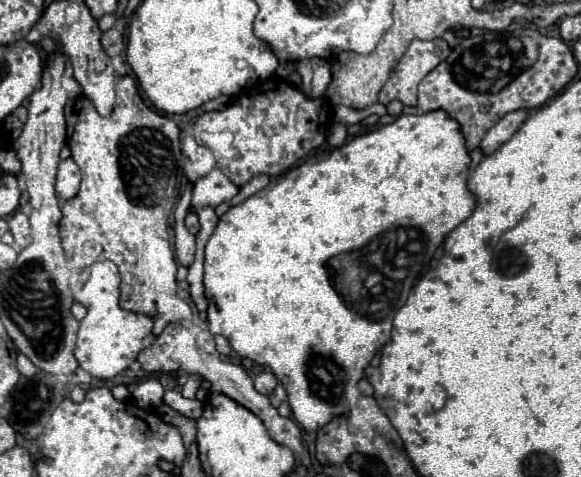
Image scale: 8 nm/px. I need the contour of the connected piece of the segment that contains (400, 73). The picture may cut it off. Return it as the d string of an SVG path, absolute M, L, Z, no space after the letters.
M442 38L436 40L414 40L406 54L400 58L394 68L390 80L380 90L378 102L388 104L392 100L400 100L406 106L416 106L416 88L422 78L434 70L440 62L444 62L450 54L448 44Z

